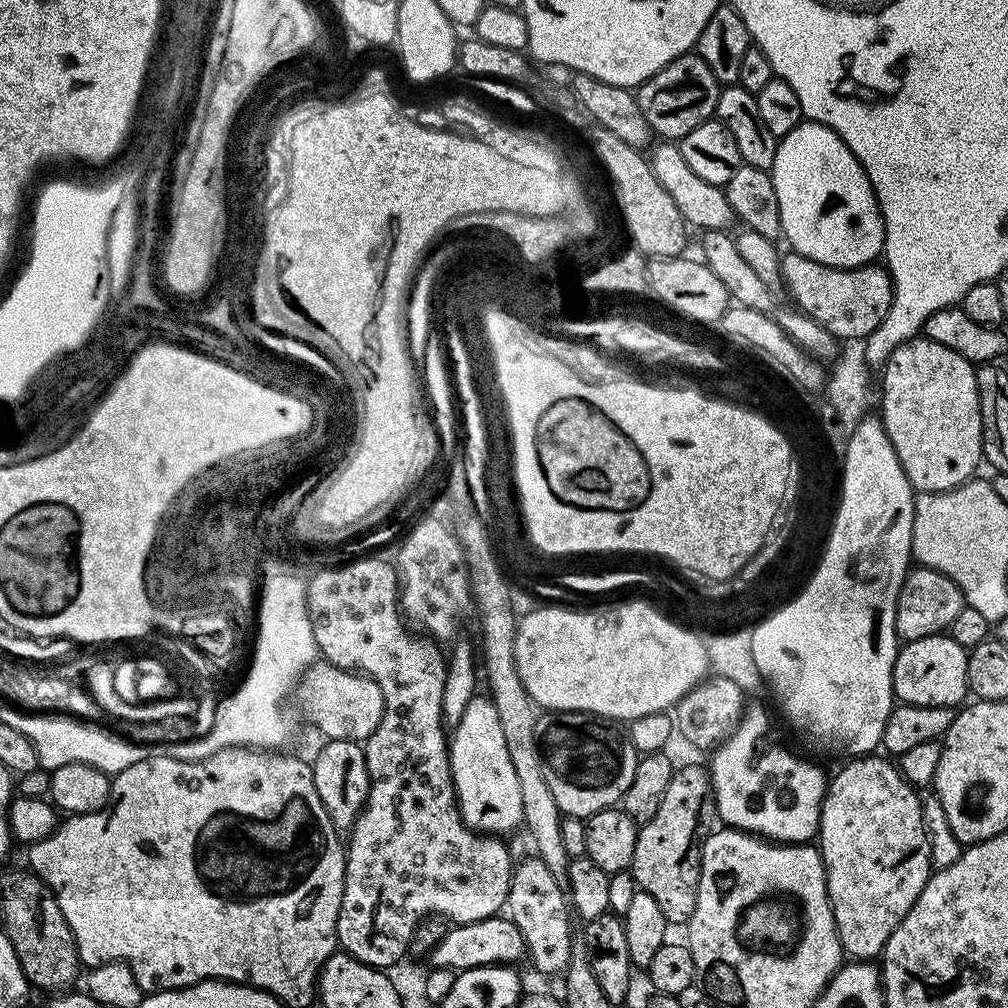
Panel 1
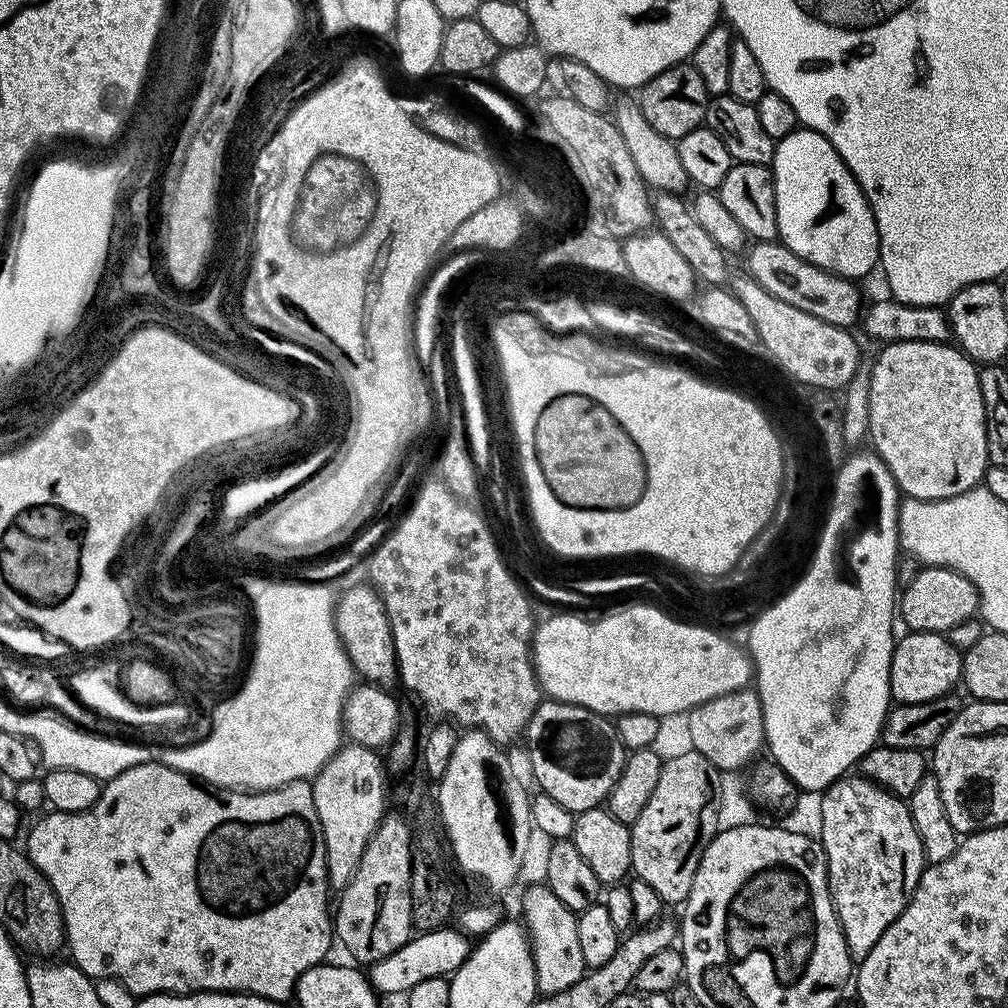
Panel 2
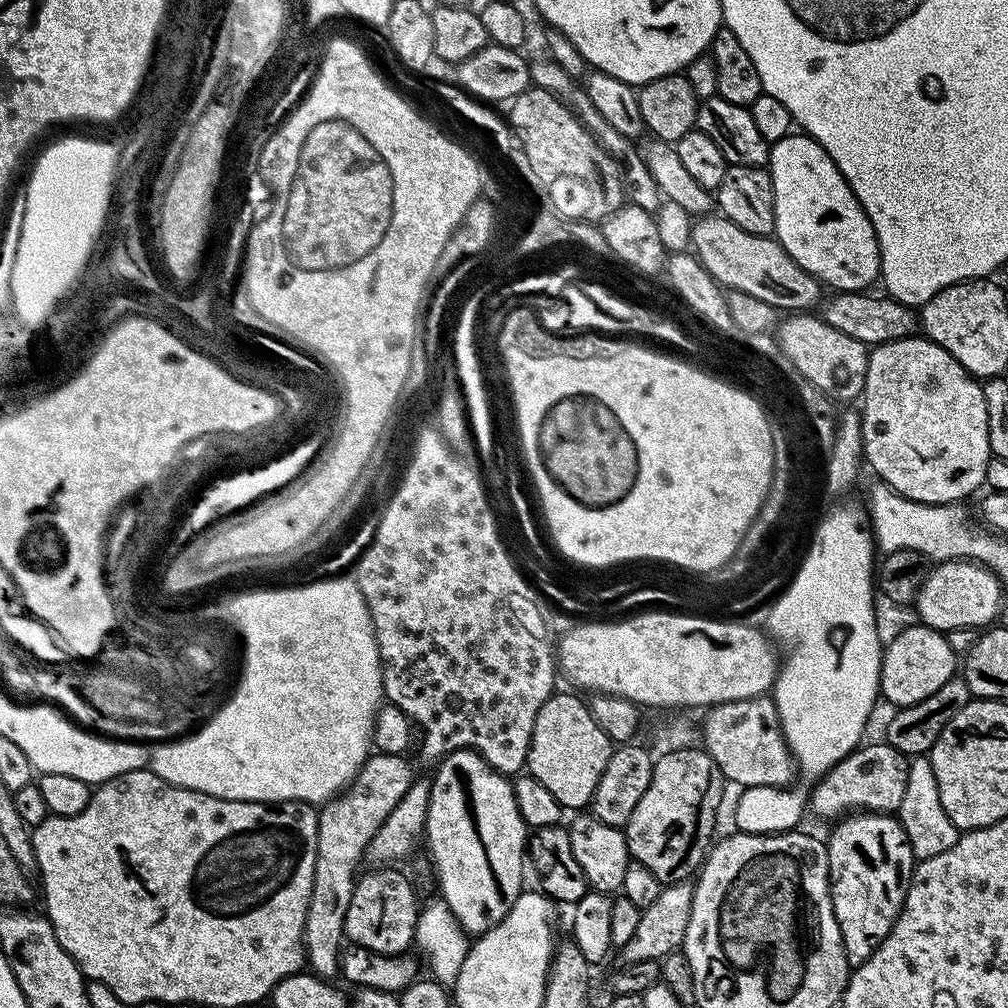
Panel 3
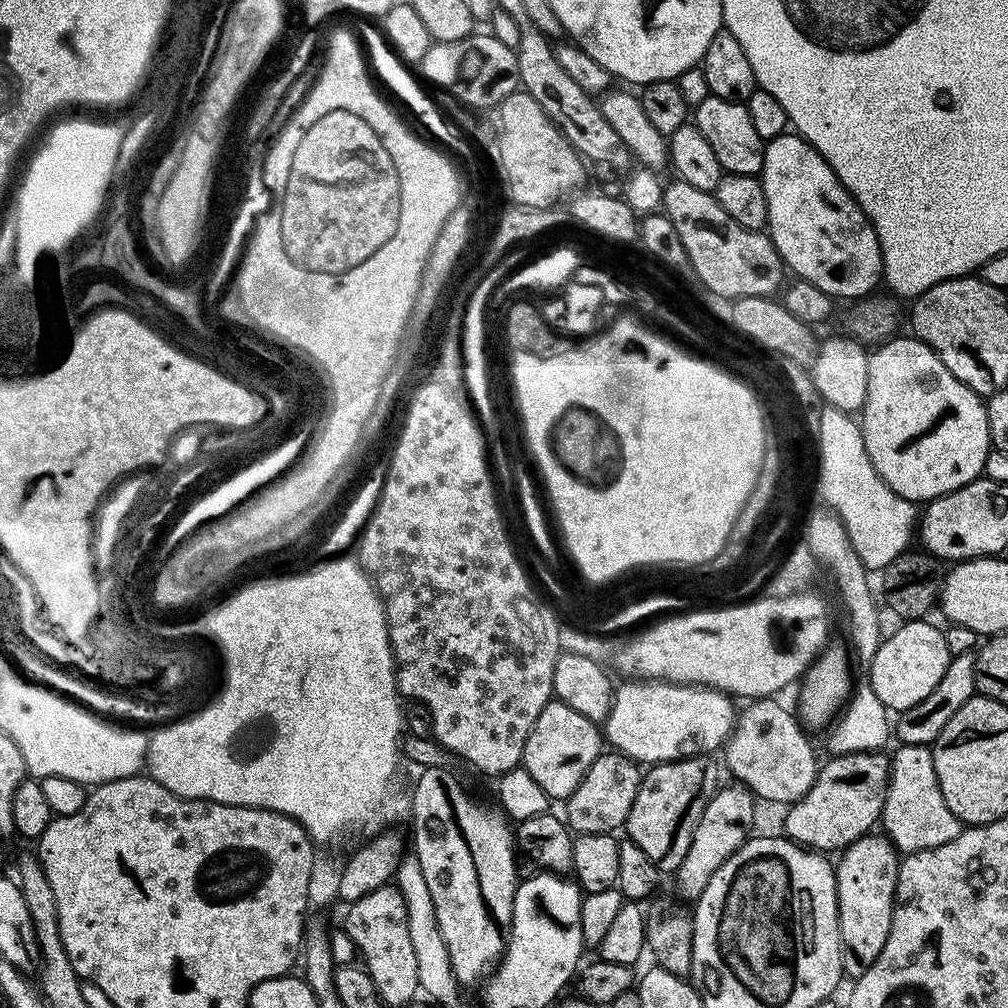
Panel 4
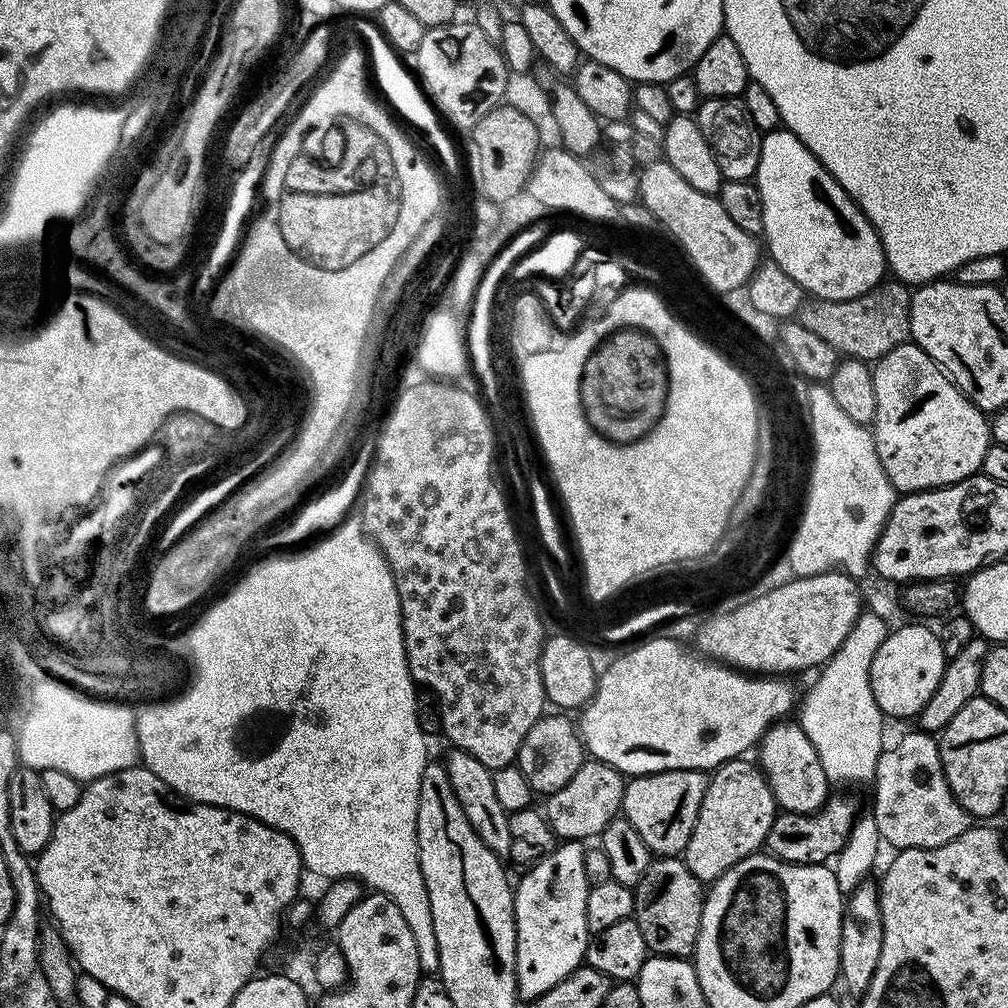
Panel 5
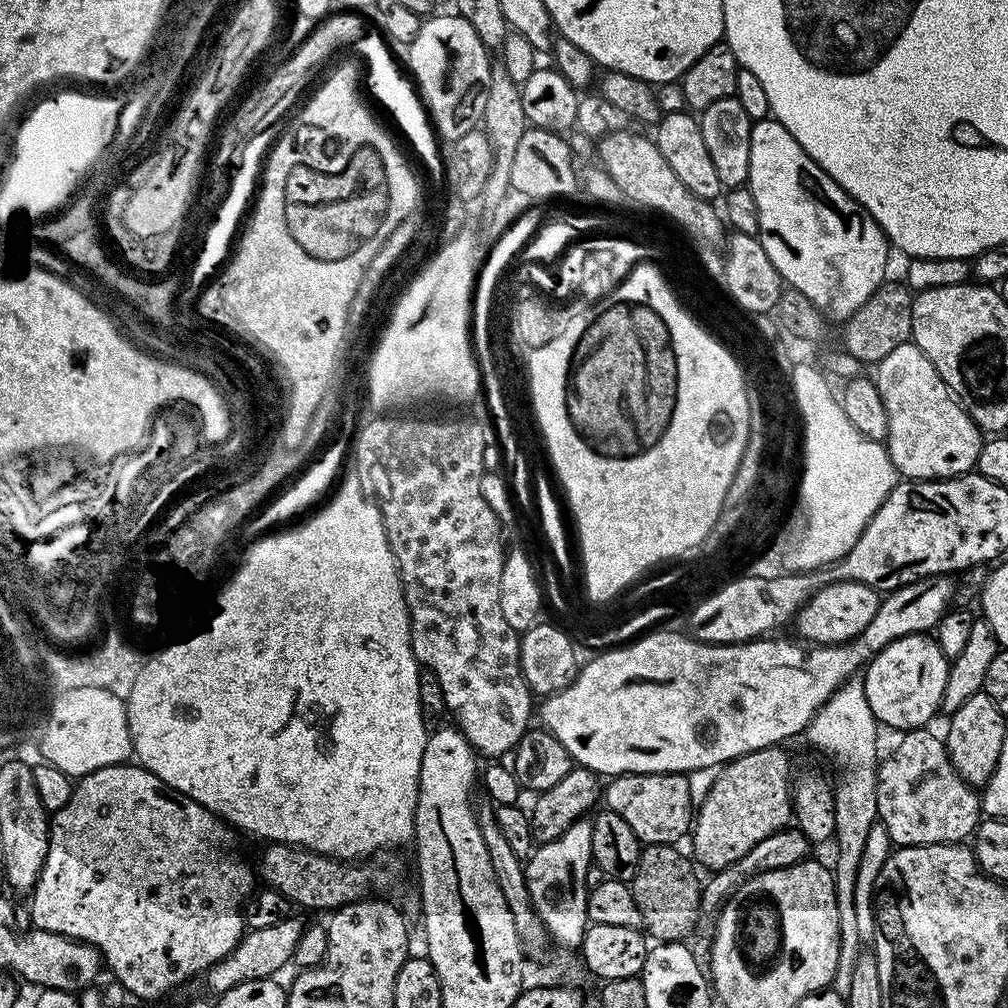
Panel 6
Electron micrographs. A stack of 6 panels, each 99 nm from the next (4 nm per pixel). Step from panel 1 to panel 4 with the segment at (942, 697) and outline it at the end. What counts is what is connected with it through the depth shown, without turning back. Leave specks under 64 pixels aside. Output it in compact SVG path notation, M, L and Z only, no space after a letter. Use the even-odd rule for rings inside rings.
M927 619L907 621L898 634L881 640L867 669L866 679L878 701L893 713L899 714L910 710L910 706L918 706L918 702L922 702L922 698L929 696L930 690L938 686L942 674L946 674L950 657L944 632L928 623Z

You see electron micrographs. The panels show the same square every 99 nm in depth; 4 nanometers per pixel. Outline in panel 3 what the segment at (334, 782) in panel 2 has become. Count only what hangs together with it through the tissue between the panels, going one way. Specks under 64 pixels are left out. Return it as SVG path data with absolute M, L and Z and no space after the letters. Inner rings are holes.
M381 752L369 755L352 783L319 809L318 854L314 862L314 886L306 910L304 959L311 975L322 980L332 982L340 976L340 940L345 939L346 910L350 910L350 898L354 898L356 867L365 863L364 855L374 834L378 834L378 826L386 822L387 815L418 775L417 769L406 759L403 755Z

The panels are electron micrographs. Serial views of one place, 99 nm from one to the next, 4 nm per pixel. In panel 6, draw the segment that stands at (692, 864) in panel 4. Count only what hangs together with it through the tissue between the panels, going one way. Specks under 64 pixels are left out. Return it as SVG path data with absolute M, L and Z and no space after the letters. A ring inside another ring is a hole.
M773 746L742 754L713 775L717 776L713 778L704 801L701 804L699 801L690 829L690 856L701 869L708 868L709 873L722 870L738 862L742 854L754 850L762 838L770 838L770 834L789 827L794 816L794 771L784 750L783 747Z

